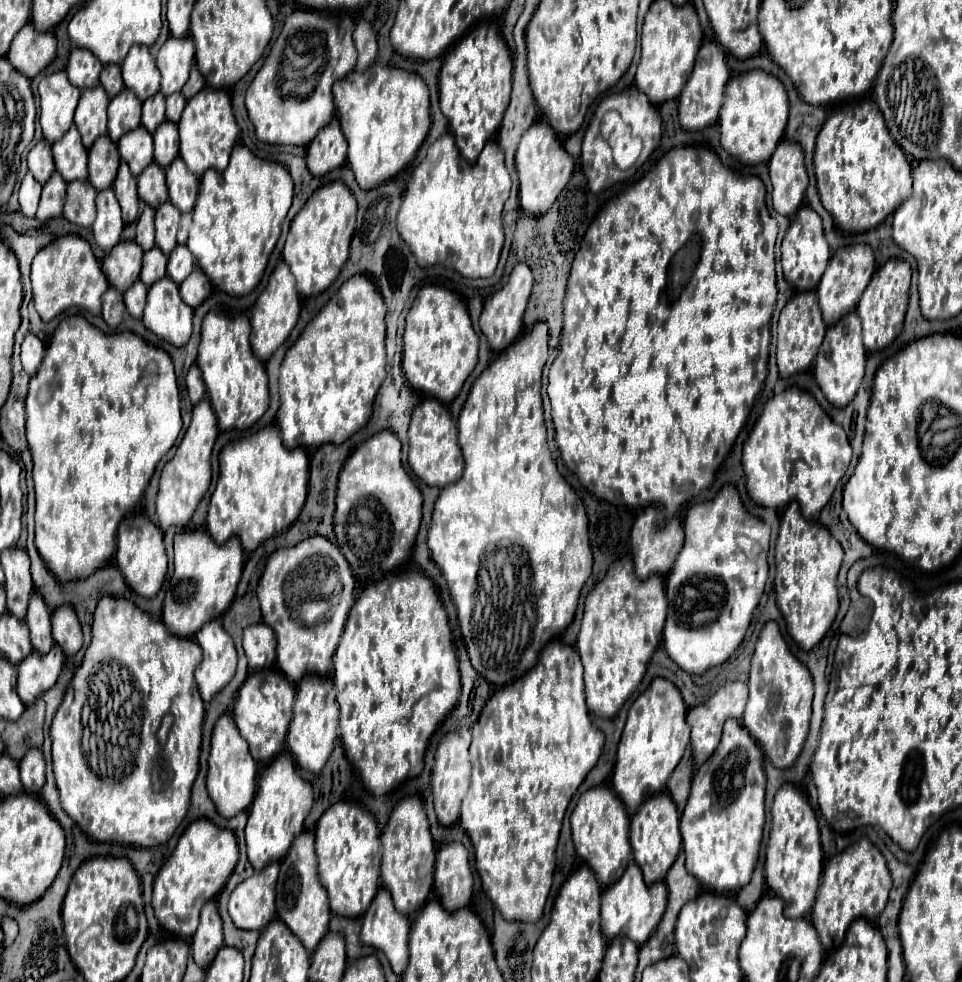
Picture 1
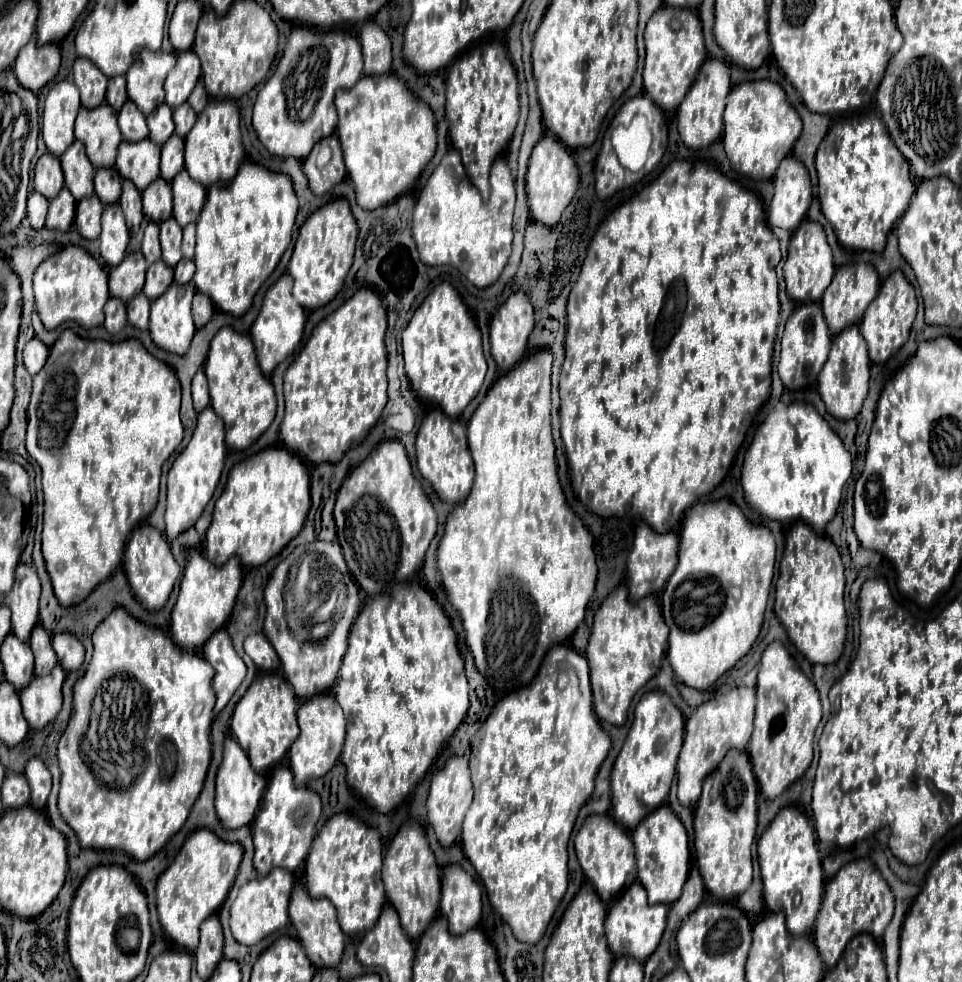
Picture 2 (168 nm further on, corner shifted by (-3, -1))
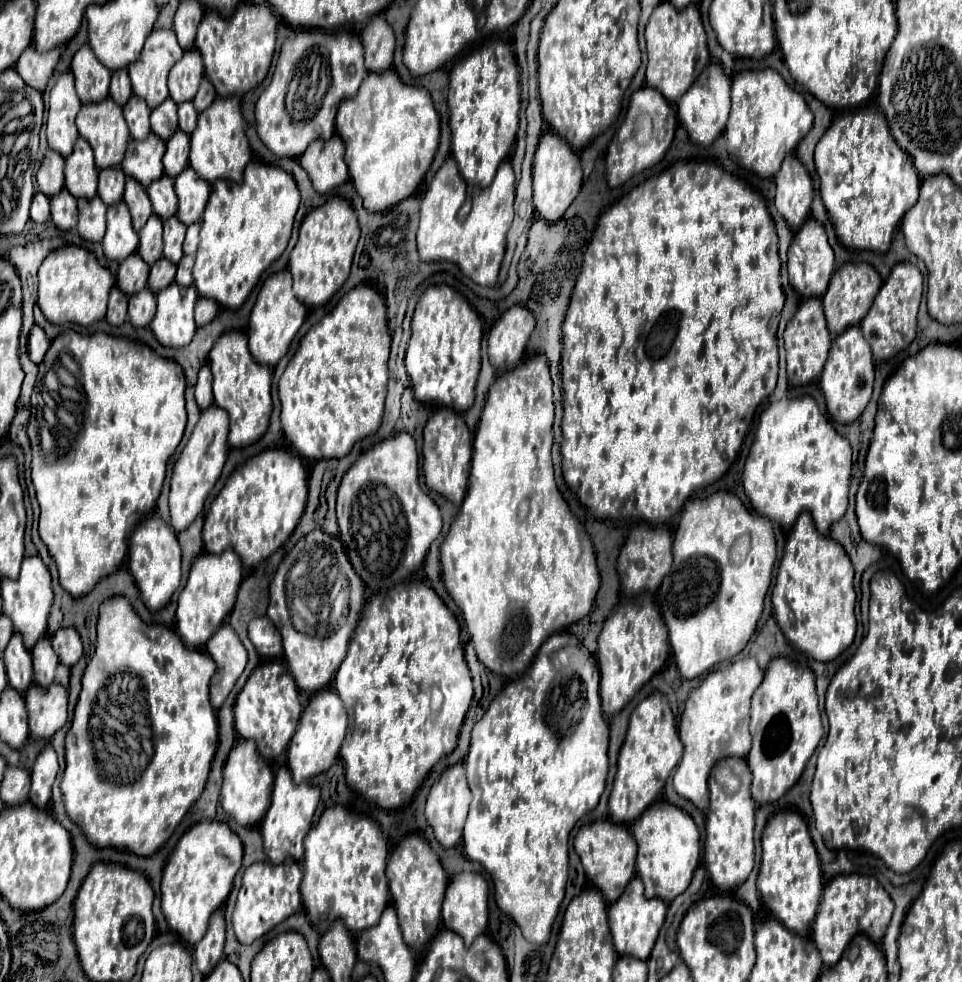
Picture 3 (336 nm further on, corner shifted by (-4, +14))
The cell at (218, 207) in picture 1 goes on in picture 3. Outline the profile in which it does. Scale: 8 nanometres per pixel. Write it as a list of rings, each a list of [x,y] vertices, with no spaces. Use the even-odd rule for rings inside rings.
[[[251,161],[245,169],[243,183],[229,183],[229,181],[217,181],[213,185],[209,203],[203,213],[201,221],[201,243],[195,255],[195,267],[193,267],[193,279],[195,287],[199,291],[199,297],[207,297],[217,301],[221,307],[241,307],[247,295],[257,285],[261,273],[281,257],[285,251],[293,219],[299,207],[299,189],[293,181],[293,177],[283,171],[281,167],[265,165],[261,161]]]

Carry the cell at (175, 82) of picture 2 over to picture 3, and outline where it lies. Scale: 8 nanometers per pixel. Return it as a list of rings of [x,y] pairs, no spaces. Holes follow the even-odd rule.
[[[197,49],[185,51],[185,55],[175,63],[169,73],[169,93],[171,99],[179,105],[185,101],[193,101],[197,95],[199,83],[203,79],[203,59]]]

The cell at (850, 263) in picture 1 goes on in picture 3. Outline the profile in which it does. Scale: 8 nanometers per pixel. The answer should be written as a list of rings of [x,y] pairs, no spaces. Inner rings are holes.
[[[845,263],[843,267],[839,267],[835,271],[835,275],[831,277],[827,293],[821,299],[823,309],[825,309],[825,317],[827,317],[827,327],[829,327],[831,335],[837,337],[845,329],[859,325],[863,321],[863,317],[869,313],[873,299],[875,299],[879,289],[881,289],[881,277],[871,265],[867,265],[867,263]]]

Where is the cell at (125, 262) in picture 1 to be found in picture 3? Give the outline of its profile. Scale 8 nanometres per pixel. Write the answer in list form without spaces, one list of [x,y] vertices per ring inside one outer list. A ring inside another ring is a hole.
[[[133,253],[119,265],[117,287],[123,293],[133,295],[135,291],[143,291],[147,287],[147,277],[149,277],[149,265],[141,261],[139,253]]]

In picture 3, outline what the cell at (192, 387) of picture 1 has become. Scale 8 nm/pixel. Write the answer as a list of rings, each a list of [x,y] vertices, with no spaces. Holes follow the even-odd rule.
[[[203,365],[203,369],[199,371],[197,377],[197,385],[195,385],[195,399],[197,405],[201,409],[207,409],[213,405],[213,391],[211,391],[211,369],[209,365]]]

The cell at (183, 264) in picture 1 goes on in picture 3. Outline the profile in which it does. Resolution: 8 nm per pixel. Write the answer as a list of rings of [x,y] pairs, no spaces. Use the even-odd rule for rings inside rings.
[[[183,255],[183,259],[181,259],[181,261],[179,261],[179,265],[177,265],[177,277],[175,277],[175,281],[177,281],[179,285],[183,285],[183,287],[193,285],[191,269],[193,269],[193,257]]]

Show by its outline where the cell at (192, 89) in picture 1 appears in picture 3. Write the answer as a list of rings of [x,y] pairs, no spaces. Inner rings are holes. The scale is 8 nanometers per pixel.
[[[203,79],[201,81],[201,87],[199,87],[199,93],[195,95],[195,101],[193,101],[193,105],[195,105],[195,109],[197,111],[203,111],[203,109],[207,109],[213,101],[215,101],[215,89],[213,89],[213,85],[207,81],[207,79]]]

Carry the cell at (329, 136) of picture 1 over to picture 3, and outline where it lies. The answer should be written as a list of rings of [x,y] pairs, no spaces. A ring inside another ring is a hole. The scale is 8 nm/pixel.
[[[337,135],[329,141],[313,141],[301,155],[299,163],[307,171],[317,193],[339,187],[349,179],[349,171],[343,161],[343,141]]]

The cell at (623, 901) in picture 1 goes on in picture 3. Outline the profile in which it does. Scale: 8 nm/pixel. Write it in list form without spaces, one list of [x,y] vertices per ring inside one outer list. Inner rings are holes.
[[[633,877],[623,897],[619,897],[619,901],[615,901],[615,905],[609,907],[609,927],[617,953],[645,961],[651,955],[651,949],[657,941],[659,929],[665,921],[665,913],[667,905],[663,905],[663,901],[647,901],[643,897],[643,883],[639,881],[639,877]]]

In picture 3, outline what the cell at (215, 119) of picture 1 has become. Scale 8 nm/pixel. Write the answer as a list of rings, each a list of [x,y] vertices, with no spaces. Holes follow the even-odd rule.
[[[237,95],[233,97],[217,97],[211,107],[199,113],[197,129],[191,135],[191,159],[189,165],[195,169],[197,177],[213,183],[219,179],[229,179],[235,183],[243,181],[243,169],[251,161],[251,149],[243,129],[241,117],[241,101]]]

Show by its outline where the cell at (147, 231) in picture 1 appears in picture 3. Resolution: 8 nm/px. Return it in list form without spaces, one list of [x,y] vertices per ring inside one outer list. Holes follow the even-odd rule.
[[[149,217],[149,221],[139,231],[139,255],[147,265],[153,265],[163,257],[163,223],[159,217]]]

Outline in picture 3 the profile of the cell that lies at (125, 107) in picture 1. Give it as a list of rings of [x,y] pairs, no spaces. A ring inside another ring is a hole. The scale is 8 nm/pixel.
[[[131,97],[131,101],[123,107],[123,115],[125,115],[125,121],[131,129],[131,137],[135,141],[141,141],[143,137],[147,137],[151,133],[151,125],[149,125],[149,115],[151,115],[151,109],[147,107],[147,103],[139,97]]]

